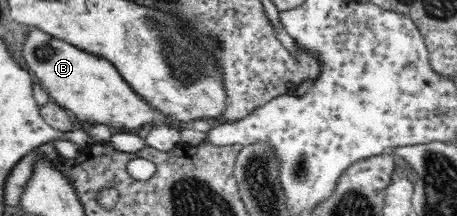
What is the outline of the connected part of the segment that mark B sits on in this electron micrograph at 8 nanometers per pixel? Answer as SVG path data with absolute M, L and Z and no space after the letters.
M39 28L32 29L22 53L27 63L25 67L41 79L41 86L61 107L73 111L81 121L89 121L91 125L103 123L108 127L129 130L154 127L159 123L155 106L131 88L109 59L79 49Z

